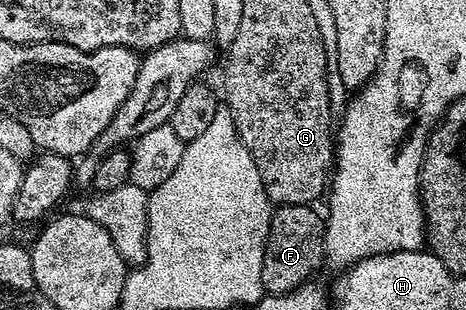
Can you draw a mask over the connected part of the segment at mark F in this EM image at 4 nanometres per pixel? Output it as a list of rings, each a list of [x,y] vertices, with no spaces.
[[[279,206],[272,213],[265,256],[261,264],[261,280],[267,294],[284,294],[310,283],[315,269],[324,265],[323,227],[325,218],[311,206]]]

